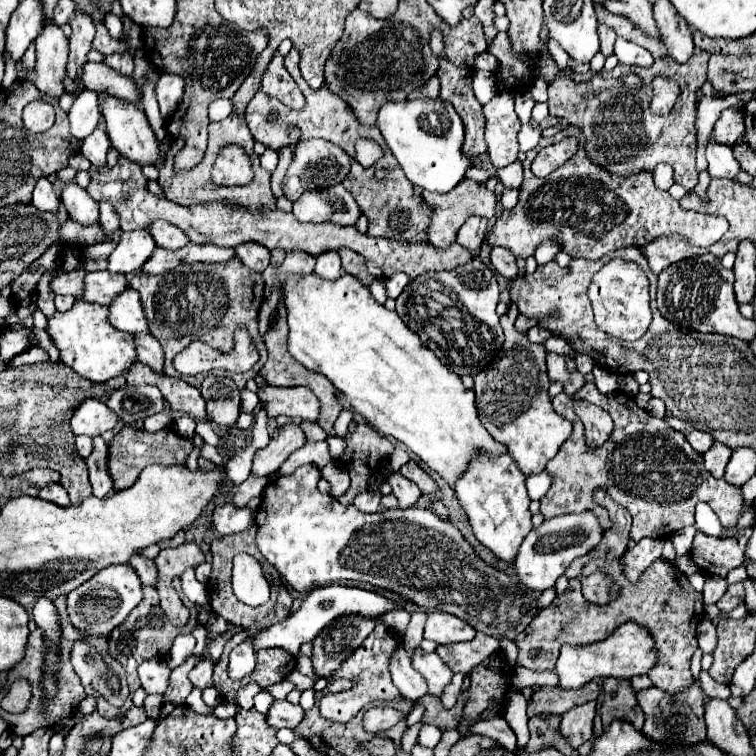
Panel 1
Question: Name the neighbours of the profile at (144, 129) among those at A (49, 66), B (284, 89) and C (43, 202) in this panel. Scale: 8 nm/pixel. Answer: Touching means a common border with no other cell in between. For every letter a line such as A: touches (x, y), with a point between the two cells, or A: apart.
A: apart
B: apart
C: apart

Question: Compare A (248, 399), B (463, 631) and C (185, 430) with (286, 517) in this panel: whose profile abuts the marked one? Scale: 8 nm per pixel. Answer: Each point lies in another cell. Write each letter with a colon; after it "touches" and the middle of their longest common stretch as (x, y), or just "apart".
A: apart
B: touches (459, 618)
C: apart

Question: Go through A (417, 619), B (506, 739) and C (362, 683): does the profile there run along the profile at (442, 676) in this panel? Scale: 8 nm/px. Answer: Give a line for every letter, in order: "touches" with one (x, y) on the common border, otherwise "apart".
A: touches (414, 650)
B: apart
C: apart

